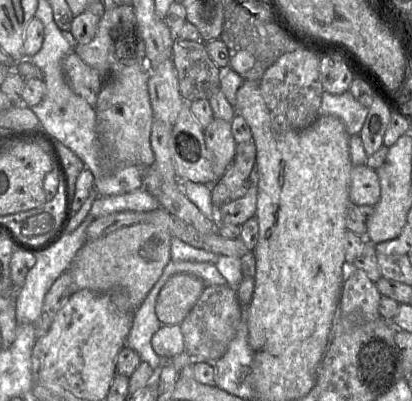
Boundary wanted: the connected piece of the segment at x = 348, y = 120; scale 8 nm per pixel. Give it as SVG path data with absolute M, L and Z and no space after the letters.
M349 90L342 94L322 93L319 115L339 118L350 136L360 133L367 114L368 108L360 104Z

